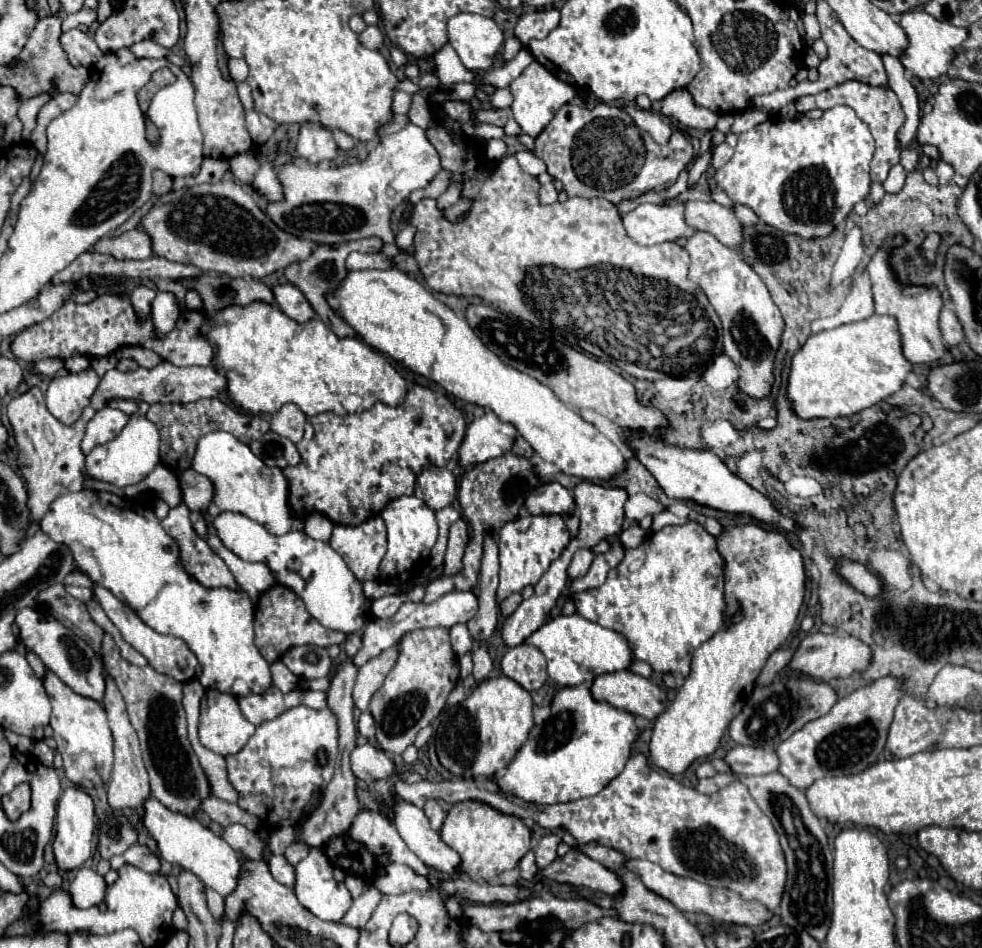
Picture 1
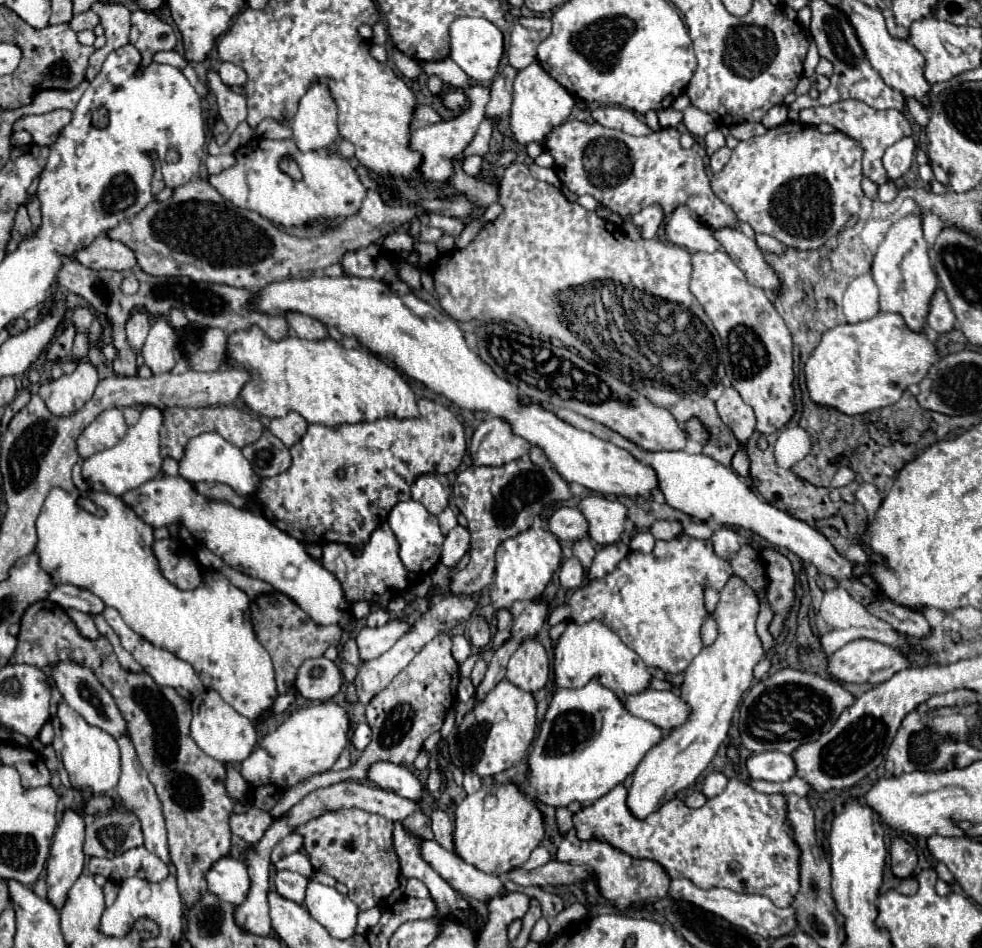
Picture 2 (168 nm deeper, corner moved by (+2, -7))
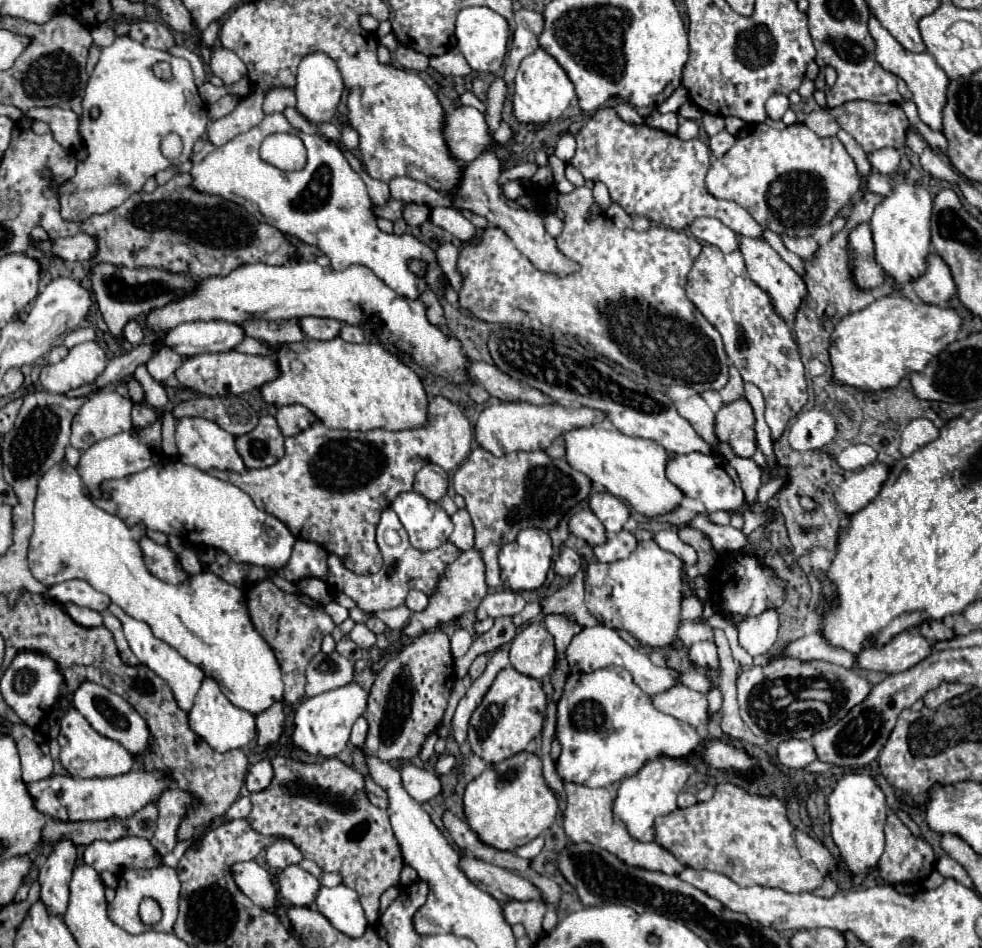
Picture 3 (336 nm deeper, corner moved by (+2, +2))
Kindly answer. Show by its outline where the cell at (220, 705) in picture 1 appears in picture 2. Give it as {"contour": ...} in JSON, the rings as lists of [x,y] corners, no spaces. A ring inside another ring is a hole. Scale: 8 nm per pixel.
{"contour":[[[205,689],[201,695],[197,695],[191,701],[191,707],[193,707],[191,737],[209,757],[223,763],[235,763],[235,761],[245,761],[251,755],[257,743],[253,723],[247,717],[239,715],[231,705],[227,705],[217,691]]]}

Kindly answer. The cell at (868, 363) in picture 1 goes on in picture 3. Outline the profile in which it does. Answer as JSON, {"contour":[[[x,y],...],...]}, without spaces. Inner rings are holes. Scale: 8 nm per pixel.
{"contour":[[[899,294],[879,298],[867,308],[845,316],[837,326],[829,346],[833,382],[857,390],[891,390],[907,374],[921,372],[931,358],[947,348],[961,330],[961,318],[947,306],[931,306]]]}

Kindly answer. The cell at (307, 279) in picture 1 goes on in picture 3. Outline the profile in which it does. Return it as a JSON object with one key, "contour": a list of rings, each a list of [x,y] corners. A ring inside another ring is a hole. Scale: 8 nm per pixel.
{"contour":[[[343,324],[343,326],[341,326],[339,336],[341,336],[345,342],[357,342],[357,344],[361,344],[361,342],[367,340],[363,328],[359,328],[359,326],[349,326],[349,324]]]}

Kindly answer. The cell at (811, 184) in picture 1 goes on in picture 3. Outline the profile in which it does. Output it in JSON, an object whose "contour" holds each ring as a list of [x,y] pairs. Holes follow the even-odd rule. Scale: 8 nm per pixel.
{"contour":[[[747,124],[739,134],[735,146],[721,158],[717,158],[705,178],[707,190],[725,200],[733,200],[743,206],[763,228],[787,236],[811,236],[819,226],[831,224],[843,206],[849,204],[859,190],[859,174],[853,158],[847,154],[839,138],[821,138],[805,124],[791,124],[783,130],[769,128],[767,124]]]}

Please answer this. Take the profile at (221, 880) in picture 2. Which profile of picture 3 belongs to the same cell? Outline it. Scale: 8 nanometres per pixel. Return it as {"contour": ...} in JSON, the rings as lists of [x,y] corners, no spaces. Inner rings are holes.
{"contour":[[[237,862],[231,866],[231,874],[239,890],[253,900],[253,904],[275,912],[275,886],[271,884],[271,878],[265,868],[261,868],[257,862]]]}

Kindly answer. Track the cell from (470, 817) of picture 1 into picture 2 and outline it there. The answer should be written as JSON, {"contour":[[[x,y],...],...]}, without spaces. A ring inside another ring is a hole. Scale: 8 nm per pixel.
{"contour":[[[513,781],[485,785],[479,791],[467,795],[455,809],[455,851],[457,855],[465,859],[467,863],[475,865],[477,869],[491,873],[491,875],[505,877],[511,869],[521,867],[529,859],[531,851],[541,843],[543,835],[545,835],[545,827],[543,827],[541,811],[535,807],[535,801],[529,799],[525,791]]]}

